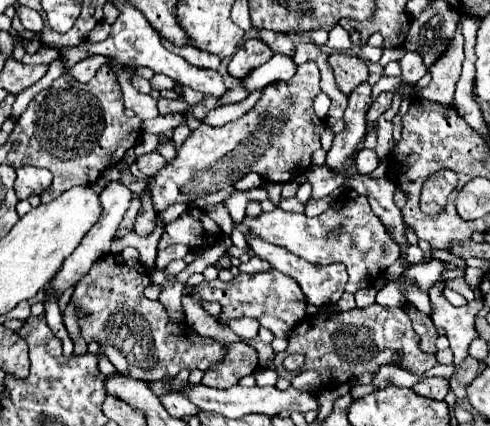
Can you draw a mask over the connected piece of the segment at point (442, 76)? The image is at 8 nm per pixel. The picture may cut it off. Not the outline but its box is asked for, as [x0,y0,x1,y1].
[419,24,463,106]

